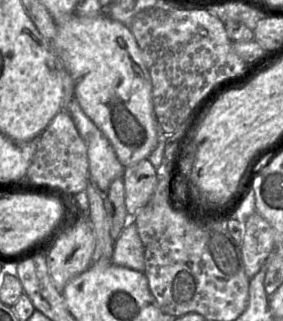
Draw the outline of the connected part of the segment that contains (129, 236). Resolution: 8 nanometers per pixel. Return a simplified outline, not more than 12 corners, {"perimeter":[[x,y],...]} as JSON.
{"perimeter":[[134,223],[114,241],[111,260],[144,273],[144,248]]}

